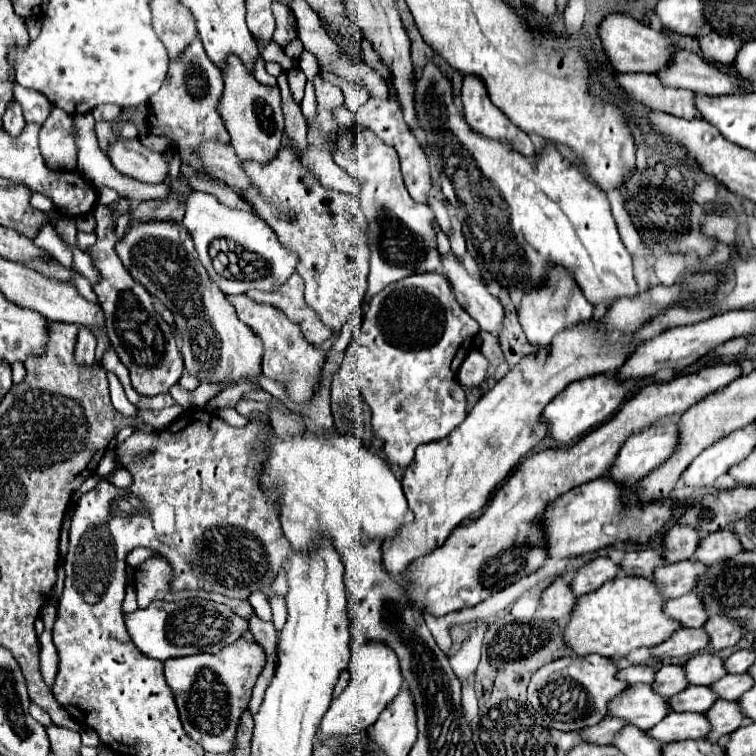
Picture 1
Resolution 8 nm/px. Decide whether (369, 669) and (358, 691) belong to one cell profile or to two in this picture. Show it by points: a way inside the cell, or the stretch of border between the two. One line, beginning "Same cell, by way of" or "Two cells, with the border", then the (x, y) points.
Same cell, by way of (369, 684)

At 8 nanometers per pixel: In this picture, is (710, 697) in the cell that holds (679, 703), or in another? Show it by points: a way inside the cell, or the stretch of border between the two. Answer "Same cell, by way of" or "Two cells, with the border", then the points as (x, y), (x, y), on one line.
Same cell, by way of (706, 700)

